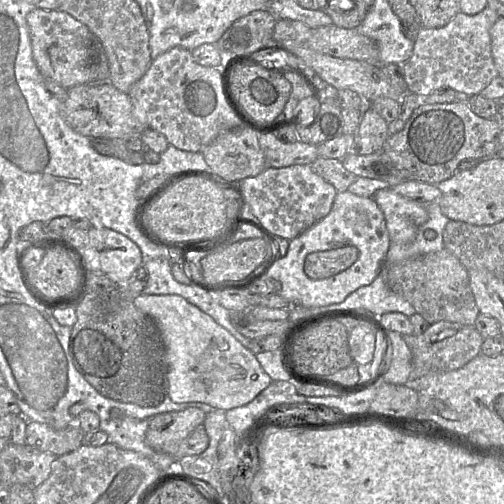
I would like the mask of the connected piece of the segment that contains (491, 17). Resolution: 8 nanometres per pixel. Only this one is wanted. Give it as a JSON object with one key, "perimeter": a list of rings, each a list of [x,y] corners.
{"perimeter":[[[486,7],[475,15],[459,12],[441,28],[421,27],[414,41],[412,55],[403,64],[407,90],[420,97],[443,87],[470,97],[479,95],[498,76],[491,52],[490,30],[499,17],[497,12]]]}

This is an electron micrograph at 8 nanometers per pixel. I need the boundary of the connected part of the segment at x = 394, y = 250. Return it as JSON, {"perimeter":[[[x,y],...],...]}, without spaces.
{"perimeter":[[[391,188],[378,190],[373,195],[373,200],[384,214],[390,238],[385,266],[390,260],[398,264],[417,258],[413,257],[413,241],[428,220],[428,203],[407,199]]]}

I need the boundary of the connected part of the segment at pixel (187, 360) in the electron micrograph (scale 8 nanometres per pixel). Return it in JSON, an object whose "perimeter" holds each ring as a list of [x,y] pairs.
{"perimeter":[[[139,295],[134,304],[155,319],[161,332],[168,365],[168,393],[175,403],[202,402],[228,411],[250,403],[273,382],[255,354],[185,298]]]}

